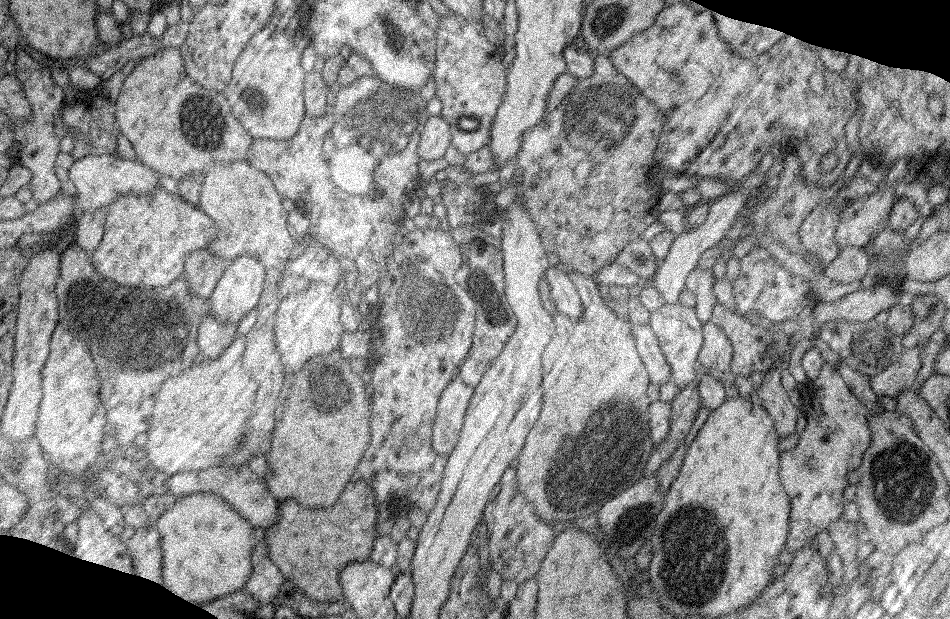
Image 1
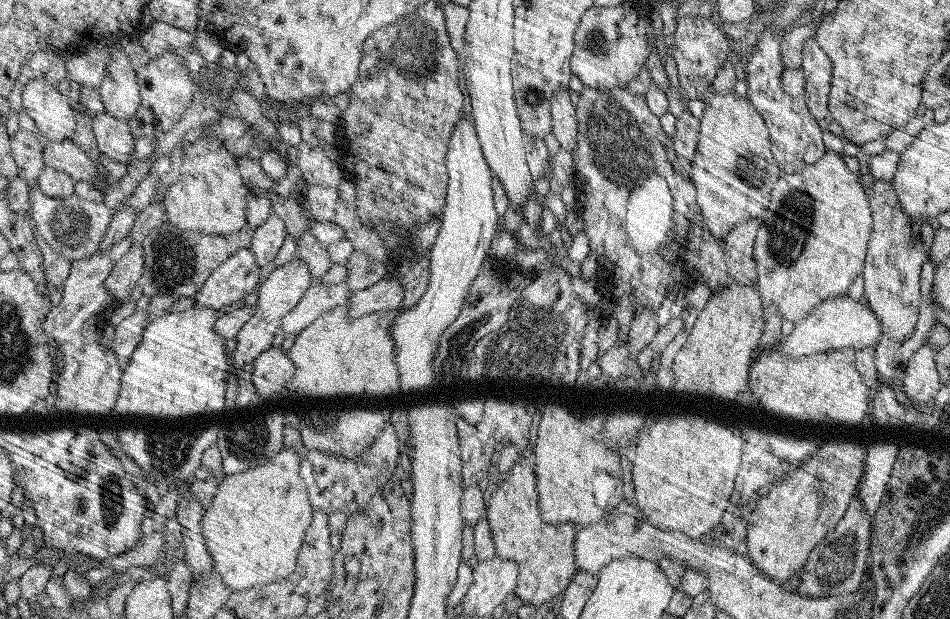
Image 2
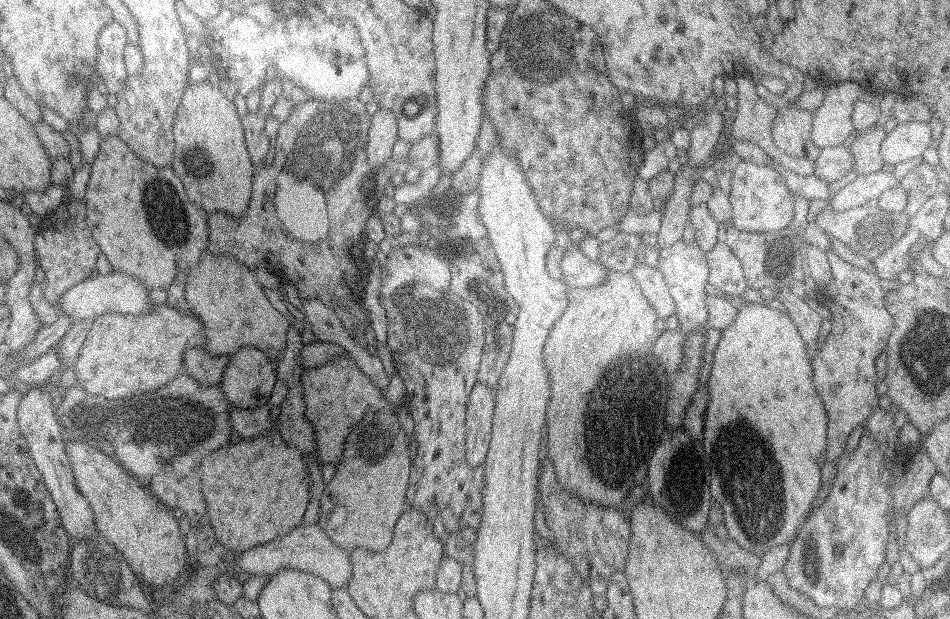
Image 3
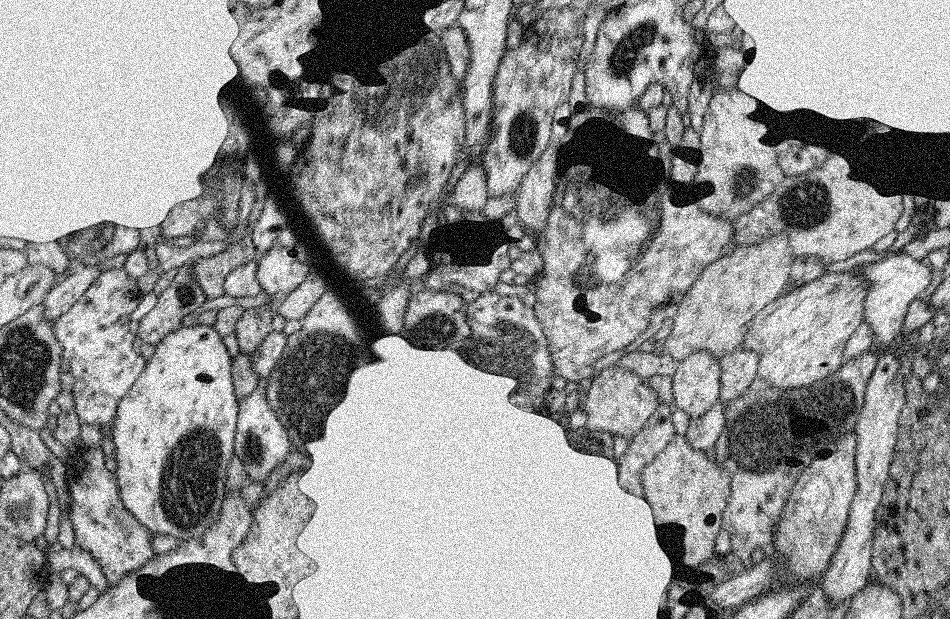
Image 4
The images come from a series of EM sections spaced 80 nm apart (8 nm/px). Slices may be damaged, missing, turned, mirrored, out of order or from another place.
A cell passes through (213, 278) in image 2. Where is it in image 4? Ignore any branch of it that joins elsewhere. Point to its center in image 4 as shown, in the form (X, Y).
(240, 285)

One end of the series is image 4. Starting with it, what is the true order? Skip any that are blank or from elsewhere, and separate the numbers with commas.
4, 1, 3, 2

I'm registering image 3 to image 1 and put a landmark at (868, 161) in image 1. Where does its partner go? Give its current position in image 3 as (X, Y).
(816, 86)

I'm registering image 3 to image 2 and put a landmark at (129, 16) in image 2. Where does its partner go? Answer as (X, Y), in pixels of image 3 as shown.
(827, 63)

